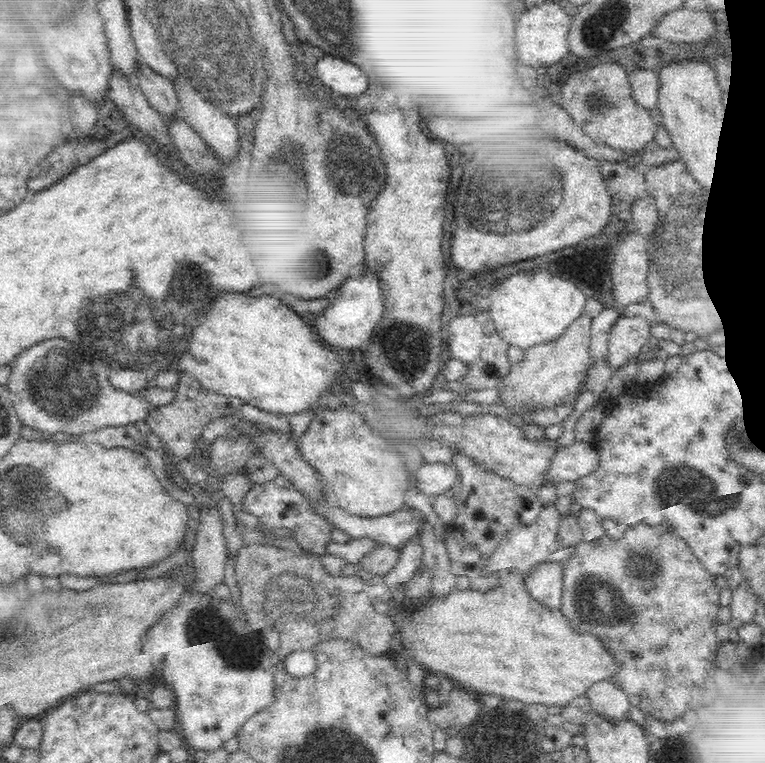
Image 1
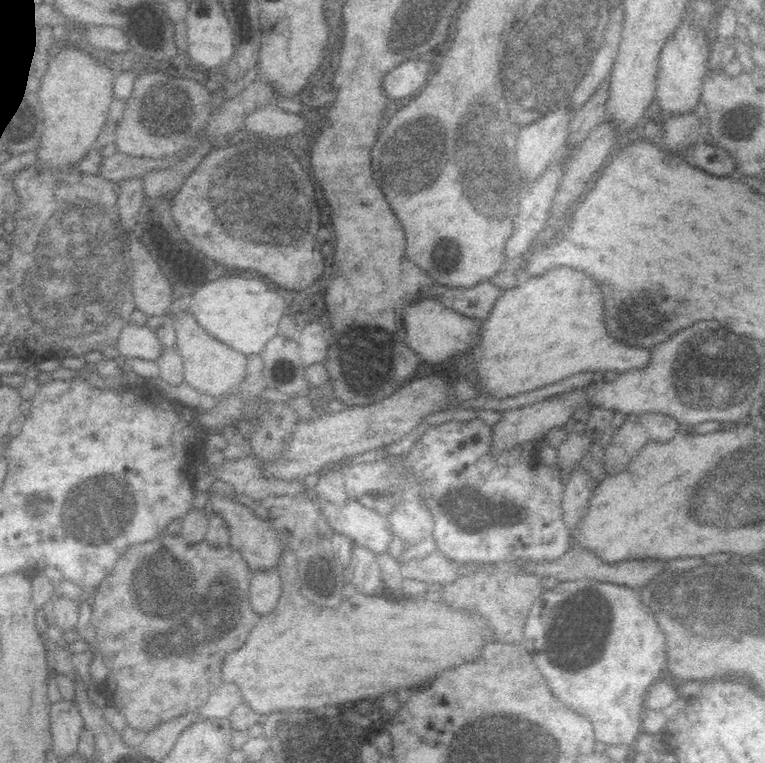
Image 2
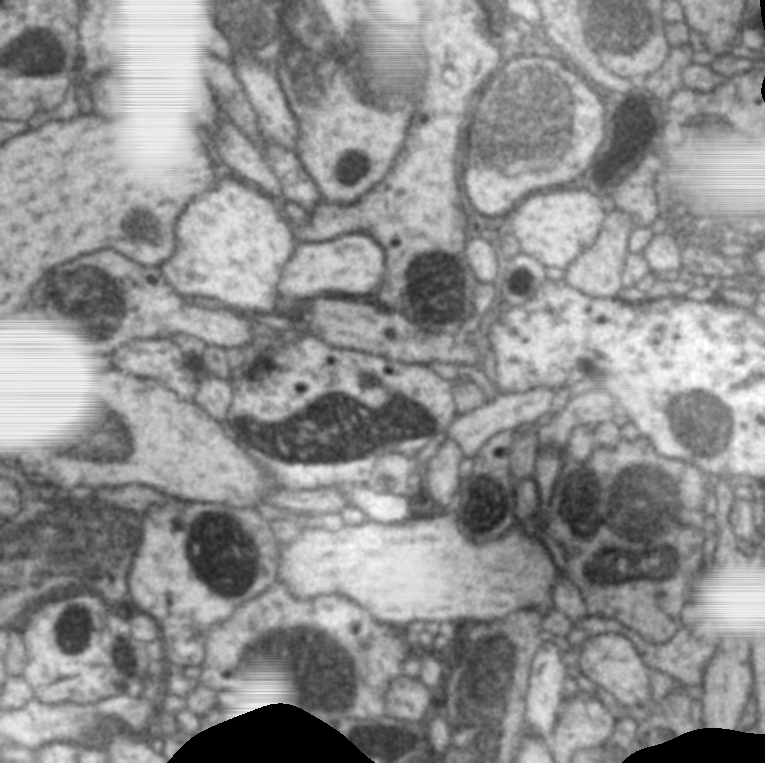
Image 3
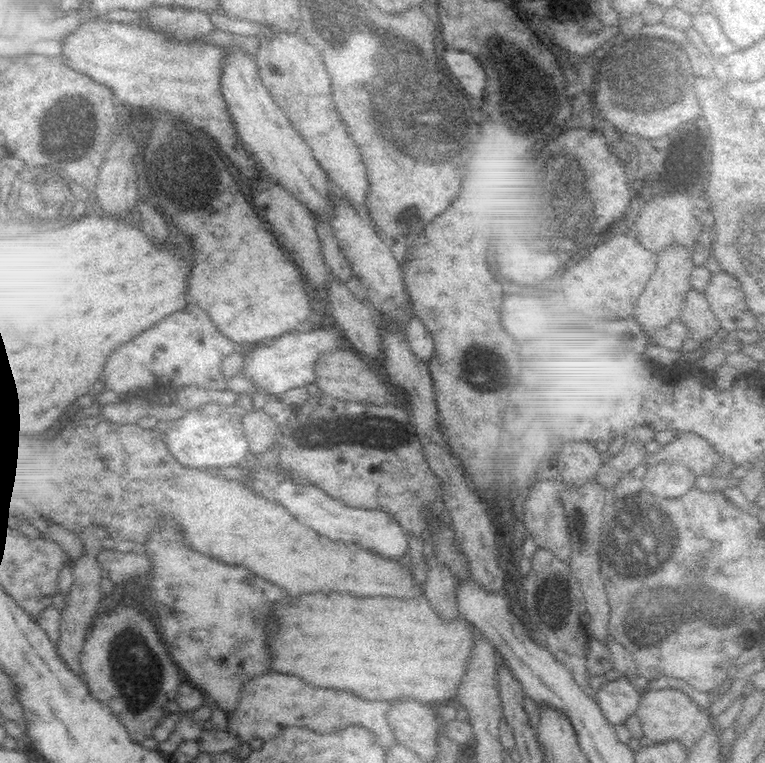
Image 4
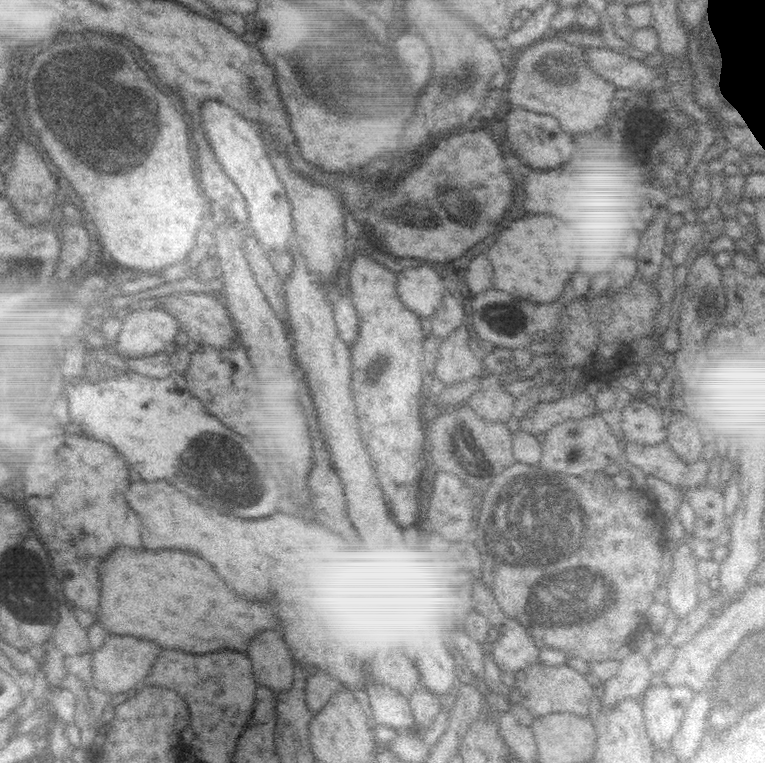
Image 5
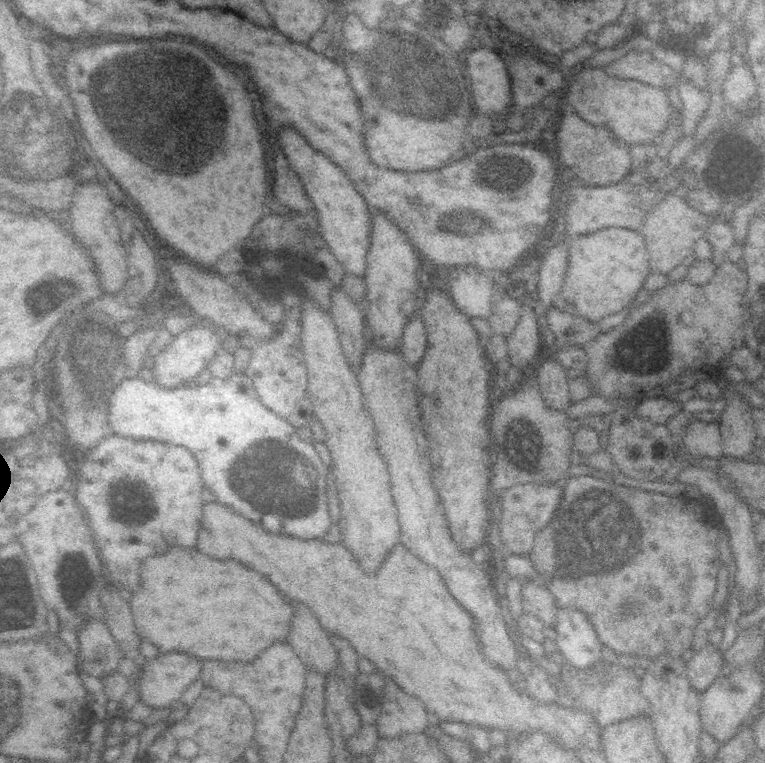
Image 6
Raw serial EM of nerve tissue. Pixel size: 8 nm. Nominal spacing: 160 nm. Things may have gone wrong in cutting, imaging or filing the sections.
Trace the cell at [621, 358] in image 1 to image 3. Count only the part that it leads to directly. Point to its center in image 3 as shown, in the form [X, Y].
[664, 254]

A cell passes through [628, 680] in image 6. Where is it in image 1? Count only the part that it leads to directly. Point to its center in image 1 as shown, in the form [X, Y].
[620, 749]

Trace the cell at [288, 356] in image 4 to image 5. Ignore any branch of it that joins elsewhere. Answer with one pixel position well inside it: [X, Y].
[144, 333]

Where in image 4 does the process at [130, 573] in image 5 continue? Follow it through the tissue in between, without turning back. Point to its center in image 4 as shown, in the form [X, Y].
[378, 648]

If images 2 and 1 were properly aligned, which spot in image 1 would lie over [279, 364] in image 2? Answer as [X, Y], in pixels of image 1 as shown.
[496, 355]

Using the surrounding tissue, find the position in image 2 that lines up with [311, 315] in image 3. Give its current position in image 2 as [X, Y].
[487, 387]

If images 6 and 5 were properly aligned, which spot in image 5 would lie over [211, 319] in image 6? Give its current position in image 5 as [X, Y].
[147, 307]

